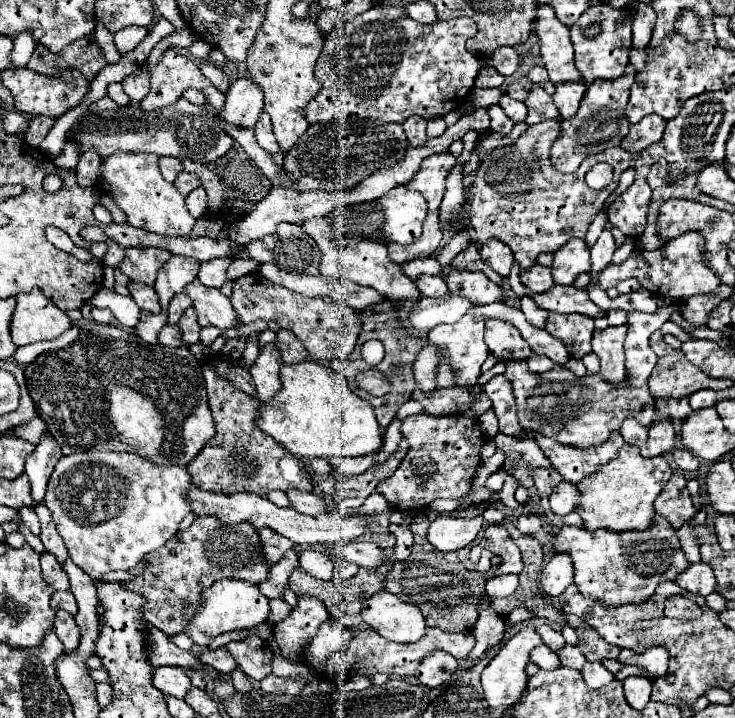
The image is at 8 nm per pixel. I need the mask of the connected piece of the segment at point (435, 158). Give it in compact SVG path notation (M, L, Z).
M450 151L434 153L422 161L420 171L408 183L410 189L420 191L428 201L428 213L438 215L438 207L444 195L444 177L454 167L454 163L456 163L456 155L452 155Z

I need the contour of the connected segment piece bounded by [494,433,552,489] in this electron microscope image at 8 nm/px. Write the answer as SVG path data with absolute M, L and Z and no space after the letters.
M498 433L494 437L494 443L498 449L504 451L506 461L504 469L508 474L514 473L514 478L525 488L531 488L533 482L530 481L530 475L534 469L552 469L552 463L540 453L540 447L532 443L532 439L518 439L518 437L508 437Z

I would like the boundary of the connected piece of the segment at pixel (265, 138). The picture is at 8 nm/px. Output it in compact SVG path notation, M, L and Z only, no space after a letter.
M268 113L260 115L260 121L254 125L254 131L256 131L256 139L258 139L260 147L264 147L268 153L282 153L276 137L272 133L272 123L270 123Z

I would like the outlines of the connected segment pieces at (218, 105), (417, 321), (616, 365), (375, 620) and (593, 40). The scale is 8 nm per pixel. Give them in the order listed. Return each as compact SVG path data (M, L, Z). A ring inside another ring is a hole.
M168 49L162 55L162 61L152 69L152 89L148 97L140 101L142 111L160 111L162 107L174 103L186 89L196 87L204 89L204 97L216 108L216 113L224 109L225 95L220 93L198 69L194 61L180 55L174 49Z
M450 295L446 299L422 297L412 307L408 321L420 331L430 331L440 323L458 321L472 305L474 305L472 301L464 301L462 297L456 297L456 295Z
M628 325L608 327L604 331L594 331L592 351L600 357L600 375L612 385L620 385L626 379L624 371L624 339Z
M392 593L370 597L368 605L364 605L364 621L382 637L396 643L416 643L426 631L418 605L404 603Z
M598 3L594 7L588 7L582 17L570 27L570 39L576 51L576 67L586 83L592 83L594 79L618 79L624 73L628 51L632 47L632 19L634 17L626 7L614 9L606 3ZM592 25L598 25L600 33L586 37L584 31Z

